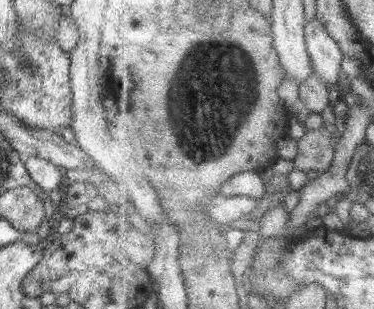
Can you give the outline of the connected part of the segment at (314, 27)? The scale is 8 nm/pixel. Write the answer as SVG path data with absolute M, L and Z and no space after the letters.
M317 17L307 25L307 40L315 74L334 89L334 85L342 80L344 48L340 47L340 43L328 33L327 26Z

